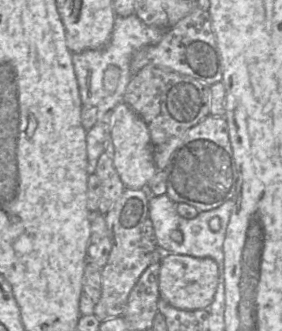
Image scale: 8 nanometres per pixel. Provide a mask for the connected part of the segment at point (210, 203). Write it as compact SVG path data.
M209 115L190 128L172 154L167 166L162 170L166 173L166 195L175 203L186 203L195 207L198 213L215 209L232 199L236 195L238 170L230 144L226 119Z

